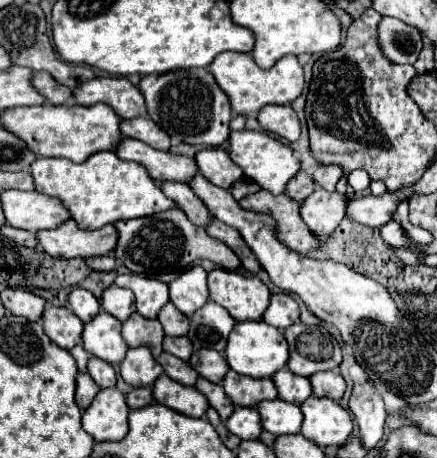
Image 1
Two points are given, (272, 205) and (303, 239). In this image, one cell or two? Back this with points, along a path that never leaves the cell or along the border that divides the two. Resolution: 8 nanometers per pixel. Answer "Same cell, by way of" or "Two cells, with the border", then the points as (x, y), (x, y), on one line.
Same cell, by way of (288, 221)

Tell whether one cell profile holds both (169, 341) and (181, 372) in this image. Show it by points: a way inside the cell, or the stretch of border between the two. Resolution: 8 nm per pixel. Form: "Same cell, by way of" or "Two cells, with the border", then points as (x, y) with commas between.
Two cells, with the border (163, 351), (169, 352), (170, 354), (177, 356), (178, 358), (180, 358), (180, 360), (189, 361)

